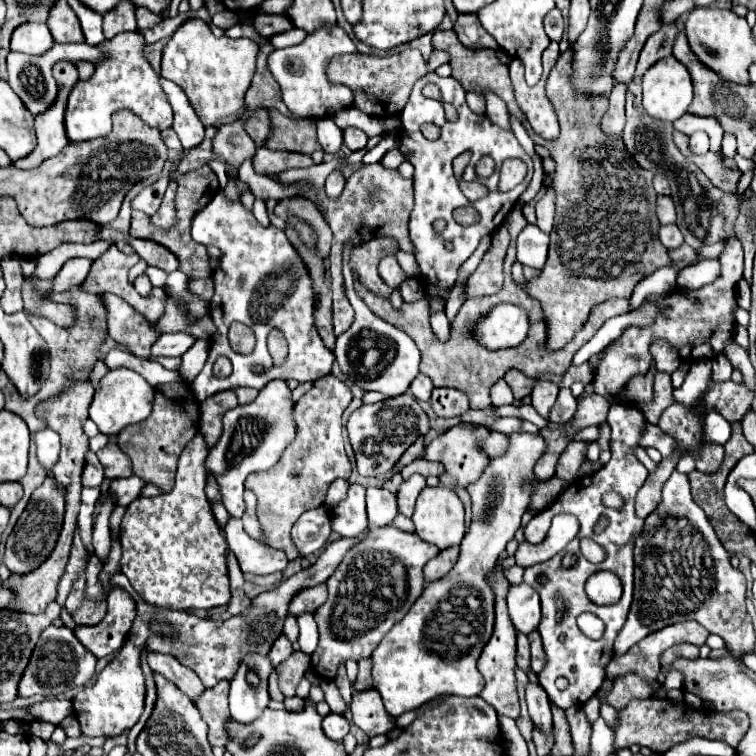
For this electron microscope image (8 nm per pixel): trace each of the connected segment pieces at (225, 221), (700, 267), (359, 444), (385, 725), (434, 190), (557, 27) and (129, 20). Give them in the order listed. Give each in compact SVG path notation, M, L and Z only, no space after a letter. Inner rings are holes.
M220 191L204 209L194 215L190 233L196 243L216 245L224 251L220 267L212 273L216 293L211 299L210 315L216 323L216 333L212 335L210 353L204 369L190 383L196 401L202 403L204 399L220 391L236 387L254 387L260 391L266 387L266 383L274 379L296 379L298 383L314 383L316 379L330 375L334 365L334 353L326 349L314 325L316 295L312 289L310 271L298 251L288 241L284 229L278 229L274 225L262 227L252 215L252 211L248 211L240 201L228 201ZM232 321L240 321L254 331L256 347L250 355L240 355L230 347L228 329ZM272 329L282 331L288 343L288 357L282 365L272 363L272 357L266 347L266 337ZM220 355L226 355L234 367L232 375L226 379L218 379L212 375L212 365ZM252 365L266 367L266 373L262 373L260 377L254 375Z
M710 259L710 261L702 261L698 265L692 265L692 267L686 267L678 273L678 289L686 291L686 289L698 289L698 287L704 287L708 283L712 283L712 279L716 279L718 275L718 263L716 259Z
M404 393L400 397L382 403L362 405L350 415L346 427L348 427L350 443L356 453L358 473L364 477L376 477L388 473L394 467L394 463L400 459L400 455L408 449L408 445L412 445L420 435L426 435L430 429L428 415L422 411L422 407L414 401L410 393Z
M374 689L354 693L350 709L354 715L354 725L358 725L368 737L386 735L390 729L394 729L394 717L386 713L380 695Z
M434 71L432 73L426 73L422 79L416 81L412 93L410 93L410 99L402 111L402 133L400 133L400 151L404 151L406 159L414 165L414 195L416 195L416 201L414 201L414 209L410 213L410 241L414 245L414 257L416 257L416 263L420 267L420 277L418 281L422 285L434 285L438 289L452 289L456 279L458 279L458 269L460 265L474 253L474 249L478 247L480 239L488 233L494 233L496 227L500 227L504 223L504 217L508 215L508 211L514 207L514 203L518 201L518 197L522 195L526 183L530 183L532 179L532 157L520 147L518 139L514 137L512 131L506 131L506 129L500 129L498 125L490 123L490 119L486 115L476 115L474 111L470 111L470 107L466 105L466 99L464 99L466 91L462 89L462 85L454 79L454 77L438 77ZM428 83L436 83L442 91L442 101L436 101L436 99L428 99L422 95L422 89L428 85ZM444 103L452 103L458 111L458 119L456 121L448 121L446 115L444 115ZM422 123L432 123L440 129L440 135L438 135L438 141L428 141L420 127ZM464 151L470 151L470 163L466 165L464 169L464 175L460 175L462 181L476 181L478 175L474 173L474 165L480 157L484 155L490 155L496 163L494 167L494 173L484 181L484 185L488 187L488 195L478 199L478 201L468 201L462 191L460 191L460 185L458 185L458 177L454 175L452 171L452 161L464 153ZM510 157L518 157L522 159L526 165L528 165L528 175L526 179L516 185L512 191L498 191L498 173L500 173L500 165L502 161L510 159ZM464 205L474 205L476 211L480 213L480 221L476 225L470 225L470 227L462 227L458 225L454 219L452 219L452 211L456 207L464 207ZM436 219L444 219L446 221L446 227L442 233L436 233L434 231L434 221ZM444 241L450 241L452 243L452 251L448 251L444 247Z
M556 7L546 13L546 17L544 17L544 29L546 29L546 35L552 41L560 41L562 33L564 33L564 21L562 21L562 15L560 15L560 11Z
M128 1L120 3L118 7L114 7L112 11L104 13L104 37L112 39L118 33L126 33L126 31L136 31L136 19L134 19L134 5L130 5Z

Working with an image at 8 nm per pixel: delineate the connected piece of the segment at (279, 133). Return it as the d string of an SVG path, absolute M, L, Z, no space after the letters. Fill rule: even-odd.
M268 109L272 131L270 139L264 143L268 149L276 151L294 151L312 155L320 149L316 143L316 121L314 119L290 119L280 115L276 109Z

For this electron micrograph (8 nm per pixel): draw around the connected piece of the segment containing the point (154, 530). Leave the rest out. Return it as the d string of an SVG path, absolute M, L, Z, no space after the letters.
M198 431L198 435L180 455L176 485L172 491L158 497L136 499L132 505L128 505L120 523L120 569L130 579L132 587L152 605L190 611L192 607L212 609L228 605L230 601L230 579L226 565L228 545L204 493L206 455L208 445L204 435Z

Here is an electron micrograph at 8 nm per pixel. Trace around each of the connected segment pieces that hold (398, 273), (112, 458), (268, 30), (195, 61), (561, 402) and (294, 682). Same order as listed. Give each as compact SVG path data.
M394 255L382 257L382 261L378 265L378 271L380 271L380 277L384 279L384 283L390 285L392 289L398 287L398 285L402 285L402 281L406 279L406 273L402 271L402 267L398 265L398 261L396 261Z
M110 441L96 455L98 455L98 459L100 459L102 467L104 467L104 475L108 479L122 479L122 477L132 475L132 463L130 463L128 455L124 455L114 441Z
M256 15L254 29L262 37L270 39L276 33L284 33L284 31L292 29L292 23L286 19L286 15Z
M188 19L168 39L162 51L160 75L184 89L196 115L208 127L220 117L236 113L244 107L244 95L256 71L256 53L258 45L252 39L218 39L212 35L208 23L202 19Z
M562 387L554 407L550 409L548 419L552 423L568 423L574 417L574 411L576 411L576 397L572 395L570 387Z
M302 651L292 653L292 657L286 659L276 669L276 673L280 675L280 689L286 697L292 697L296 693L296 687L308 669L310 669L310 657Z

